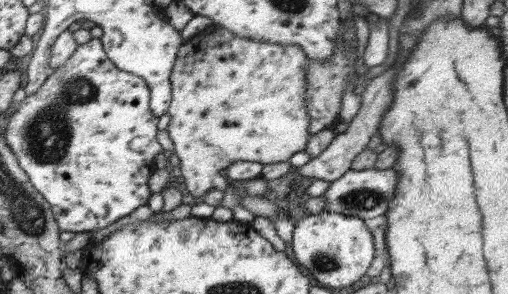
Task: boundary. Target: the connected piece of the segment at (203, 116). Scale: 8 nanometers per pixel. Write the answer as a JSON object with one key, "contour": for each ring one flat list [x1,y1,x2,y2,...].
{"contour":[[212,25,203,30,193,38,187,40,180,49,176,61,176,67,172,74,172,90,173,99,168,111,170,121,167,130,174,141,173,152,179,157,182,176,188,193,195,197,205,195,213,188,224,187,221,171,228,169,233,162,252,161,264,164,287,162,295,153,305,151,307,143,309,143,310,123,312,116,310,115,307,104,307,93,309,87,309,57,300,45,284,45,283,43,271,43,270,41,260,41,260,39,249,39,235,35,232,31,221,27,220,25]]}

